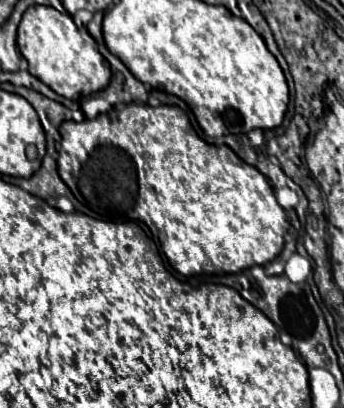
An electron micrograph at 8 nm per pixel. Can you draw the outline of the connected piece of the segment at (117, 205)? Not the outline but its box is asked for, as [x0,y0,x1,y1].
[58,104,290,276]

